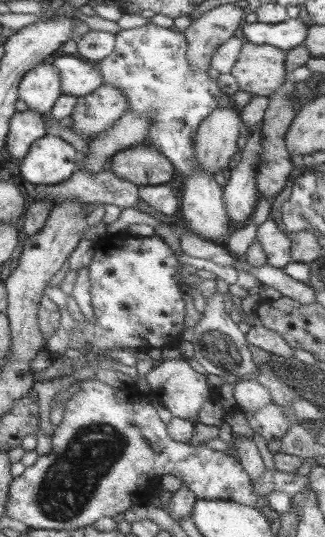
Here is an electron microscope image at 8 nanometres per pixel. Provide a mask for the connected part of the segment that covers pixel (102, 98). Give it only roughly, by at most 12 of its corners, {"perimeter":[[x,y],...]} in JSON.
{"perimeter":[[104,83],[77,99],[71,121],[85,139],[129,111],[123,91]]}

